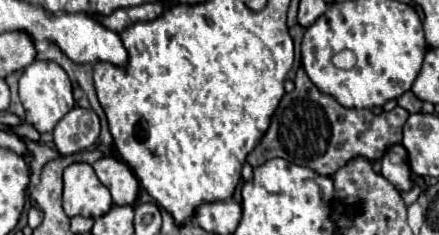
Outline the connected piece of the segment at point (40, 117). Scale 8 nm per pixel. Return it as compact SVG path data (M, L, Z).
M34 61L30 67L26 67L20 77L18 93L26 109L26 123L32 123L40 133L52 131L56 123L76 105L72 97L72 83L66 71L56 61Z

